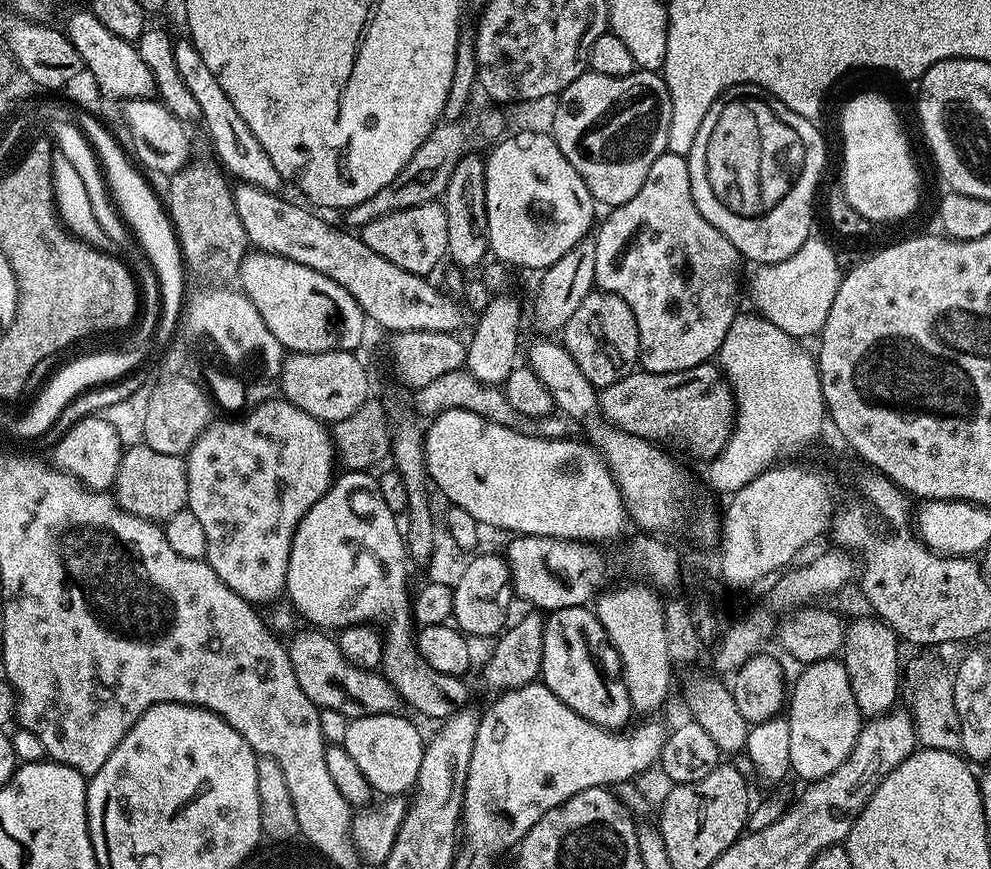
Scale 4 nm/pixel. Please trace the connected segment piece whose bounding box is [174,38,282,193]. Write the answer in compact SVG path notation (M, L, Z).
M177 39L174 43L174 63L178 65L178 74L182 74L190 94L194 94L194 98L198 102L200 120L202 125L204 124L205 130L208 131L208 140L212 143L213 150L216 151L215 159L225 173L234 178L237 176L235 178L237 181L253 184L267 192L279 193L282 178L278 174L278 170L274 170L274 166L270 162L270 154L266 154L266 150L262 150L258 138L254 138L254 134L250 134L250 126L246 126L246 122L242 122L242 118L238 118L238 110L234 110L234 102L230 102L230 98L226 98L226 90L222 90L218 78L214 78L214 73L206 67L202 54L198 54L191 39L183 39Z

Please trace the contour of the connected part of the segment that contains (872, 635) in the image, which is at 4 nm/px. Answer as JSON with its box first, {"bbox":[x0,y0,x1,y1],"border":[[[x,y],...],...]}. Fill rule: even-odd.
{"bbox":[842,620,902,718],"border":[[[856,620],[847,625],[844,633],[844,647],[842,659],[846,670],[850,674],[850,690],[854,690],[854,702],[858,702],[861,717],[875,718],[885,715],[897,707],[898,697],[902,692],[902,660],[900,664],[900,648],[898,637],[883,620]]]}

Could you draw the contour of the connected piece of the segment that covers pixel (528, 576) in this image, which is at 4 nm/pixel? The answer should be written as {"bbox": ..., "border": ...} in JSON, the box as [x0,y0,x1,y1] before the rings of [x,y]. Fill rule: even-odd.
{"bbox":[506,534,608,613],"border":[[[519,534],[509,540],[512,541],[508,544],[506,559],[512,572],[512,591],[541,613],[591,605],[597,593],[605,587],[608,564],[595,543]]]}

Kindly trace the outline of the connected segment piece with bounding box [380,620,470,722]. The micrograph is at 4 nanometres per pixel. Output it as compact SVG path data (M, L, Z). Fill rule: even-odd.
M400 620L400 628L396 628L396 632L382 632L384 646L380 670L406 706L412 706L418 713L435 722L442 722L469 703L468 686L463 677L443 674L430 667L415 648L415 633L414 620L408 624Z

